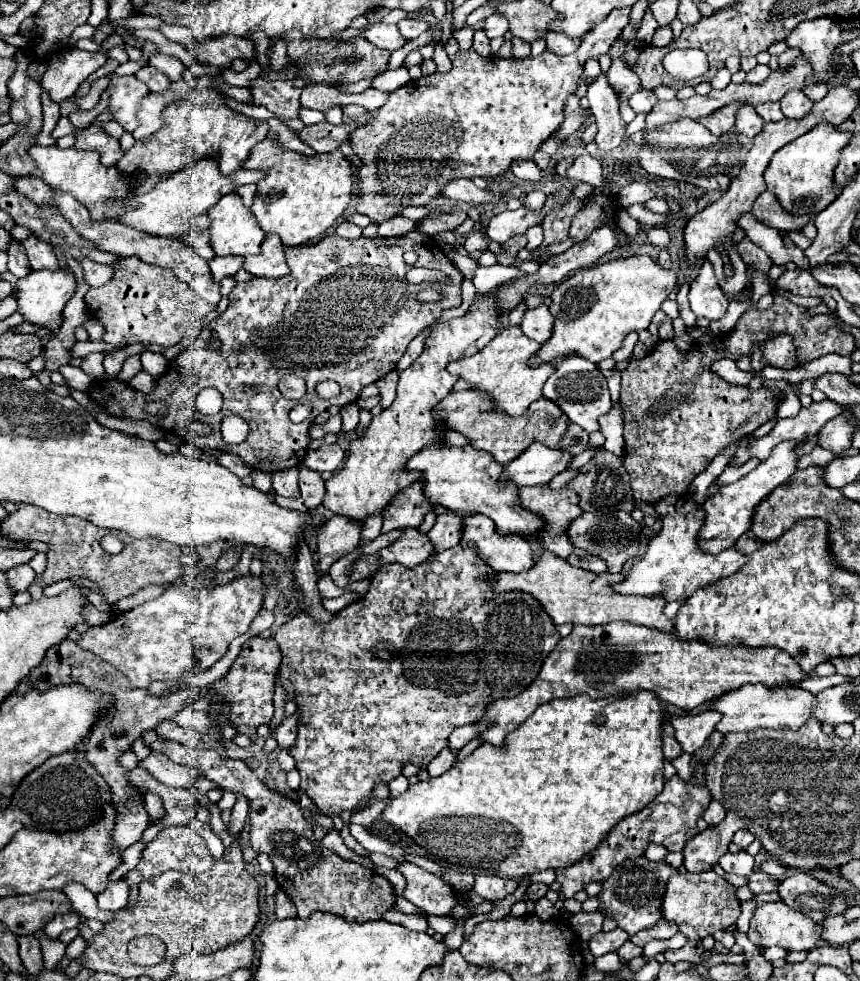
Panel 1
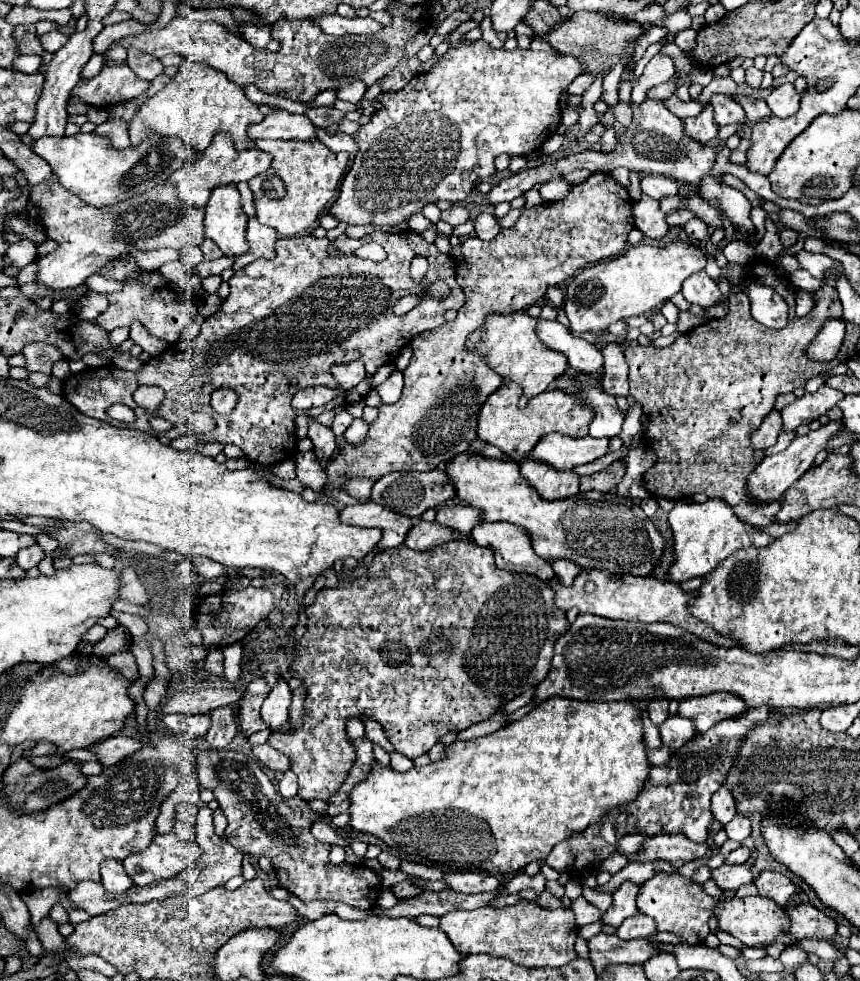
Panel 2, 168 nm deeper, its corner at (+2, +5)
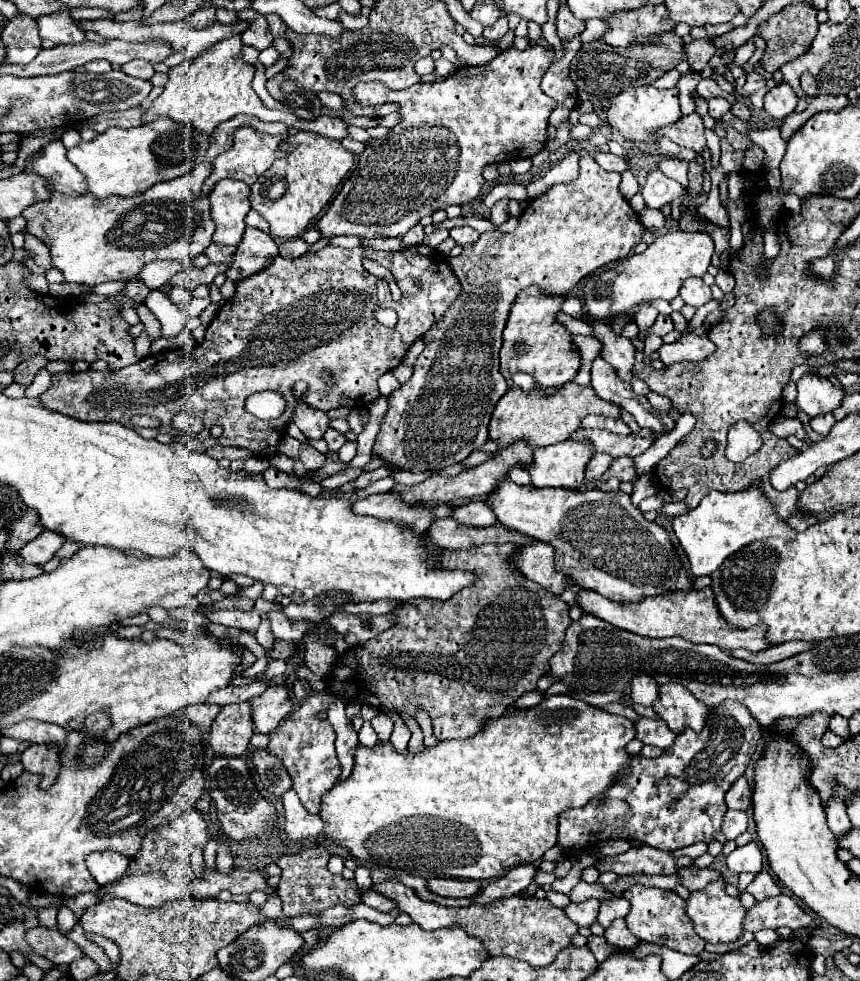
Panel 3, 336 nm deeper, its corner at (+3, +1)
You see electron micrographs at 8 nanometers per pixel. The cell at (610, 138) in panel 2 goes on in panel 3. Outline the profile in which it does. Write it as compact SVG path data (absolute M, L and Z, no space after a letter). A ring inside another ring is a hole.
M597 153L595 155L595 161L605 169L605 171L617 171L617 173L623 173L625 169L629 169L629 165L621 159L621 157L617 157L617 155L613 155L613 153Z

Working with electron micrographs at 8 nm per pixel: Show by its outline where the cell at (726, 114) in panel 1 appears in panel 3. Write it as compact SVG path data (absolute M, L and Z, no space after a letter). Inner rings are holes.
M693 113L693 115L687 115L673 125L665 125L665 127L657 129L657 137L669 137L677 145L689 147L689 149L701 153L701 149L705 147L703 129L705 127L703 127L701 117L697 113Z

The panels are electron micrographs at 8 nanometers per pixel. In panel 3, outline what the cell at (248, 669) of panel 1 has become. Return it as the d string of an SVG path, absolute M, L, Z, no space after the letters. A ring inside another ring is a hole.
M285 685L267 687L267 691L251 703L255 733L271 733L295 709L295 703L291 701L289 689Z

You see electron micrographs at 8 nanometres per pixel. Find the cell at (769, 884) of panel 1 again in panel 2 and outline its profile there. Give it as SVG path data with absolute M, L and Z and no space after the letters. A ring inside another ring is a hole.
M744 863L744 865L722 865L722 867L718 867L718 869L712 871L712 879L716 881L716 885L720 889L736 891L742 885L754 883L756 873L752 871L752 863Z

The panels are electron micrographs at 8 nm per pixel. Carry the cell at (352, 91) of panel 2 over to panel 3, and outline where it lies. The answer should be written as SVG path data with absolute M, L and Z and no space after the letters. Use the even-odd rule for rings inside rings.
M319 93L317 97L319 97L321 105L325 105L329 109L343 109L343 99L335 93Z

